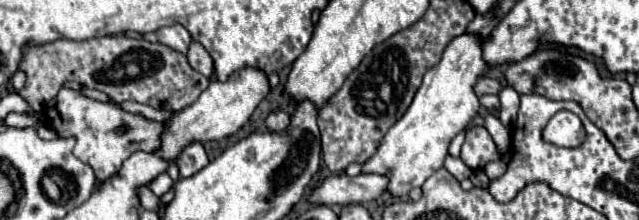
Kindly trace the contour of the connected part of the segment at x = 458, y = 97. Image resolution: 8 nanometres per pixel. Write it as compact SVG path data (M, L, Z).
M461 34L449 42L441 62L427 70L407 112L387 130L383 142L379 142L379 150L361 166L363 174L389 174L387 192L391 196L401 198L407 196L411 188L423 186L423 182L443 166L449 142L465 130L477 114L479 98L473 92L473 84L489 68L481 58L481 44L483 40L471 34Z

